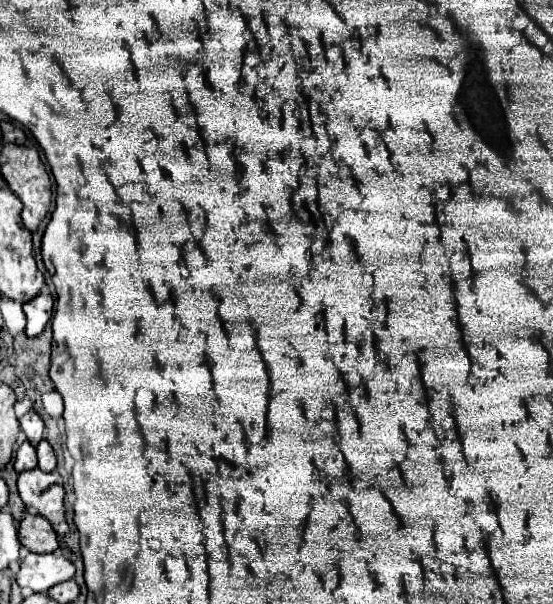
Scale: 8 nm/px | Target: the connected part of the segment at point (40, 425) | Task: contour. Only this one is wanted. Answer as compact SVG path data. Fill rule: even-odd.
M31 409L29 413L25 413L25 415L19 419L19 423L21 423L21 429L25 431L27 439L29 439L33 445L37 445L37 443L43 439L45 423L43 423L43 419L39 417L37 411Z

